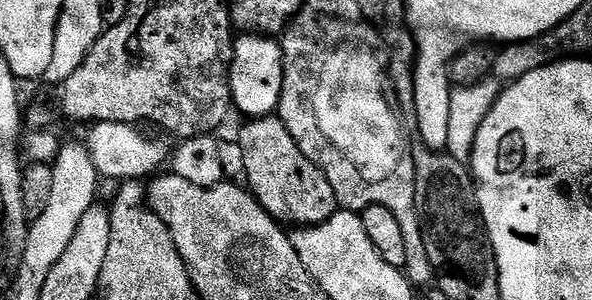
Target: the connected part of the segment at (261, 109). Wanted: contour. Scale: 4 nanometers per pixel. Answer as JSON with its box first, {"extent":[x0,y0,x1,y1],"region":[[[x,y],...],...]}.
{"extent":[229,33,283,119],"region":[[[243,33],[234,40],[233,54],[229,59],[231,68],[231,101],[236,112],[240,111],[247,119],[260,119],[274,115],[279,110],[281,89],[283,88],[283,48],[280,40],[263,33]]]}

